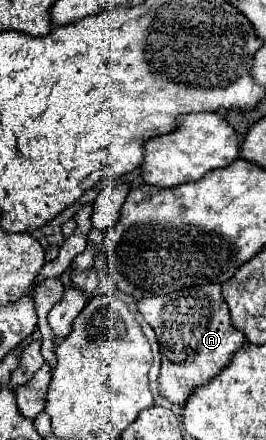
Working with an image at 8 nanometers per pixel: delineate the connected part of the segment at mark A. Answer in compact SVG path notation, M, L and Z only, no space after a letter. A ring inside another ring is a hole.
M208 283L202 287L180 289L162 297L140 299L138 311L154 329L160 343L162 369L158 377L158 391L178 407L184 407L190 391L202 383L208 383L228 365L234 351L246 343L244 335L234 327L230 319L230 311L222 299L220 285Z

